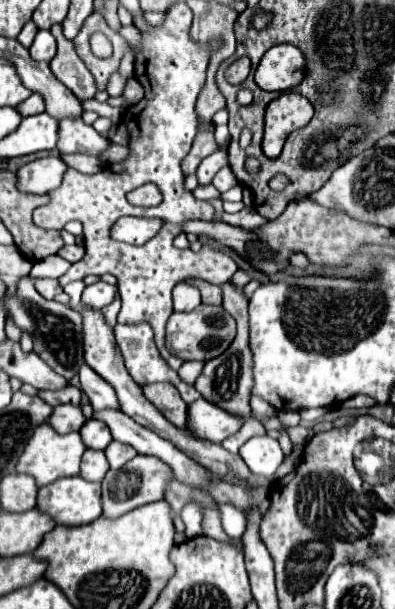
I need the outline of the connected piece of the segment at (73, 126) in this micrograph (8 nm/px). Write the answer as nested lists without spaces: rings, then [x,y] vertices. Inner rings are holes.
[[[60,120],[60,154],[88,154],[100,158],[108,146],[110,142],[92,126],[76,120]]]

